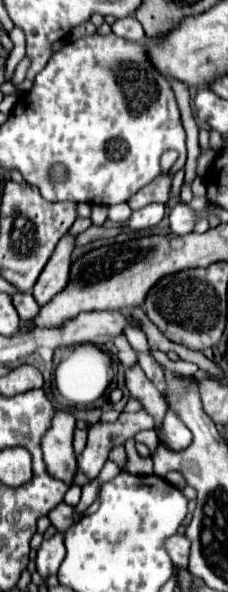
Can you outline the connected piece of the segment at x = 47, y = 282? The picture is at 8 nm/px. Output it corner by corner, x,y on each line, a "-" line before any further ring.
70,231
58,241
56,251
52,259
46,263
44,271
40,273
36,285
34,285
34,299
38,305
46,305
56,293
64,289
64,283
68,283
68,271
70,271
70,253
76,245
76,235

